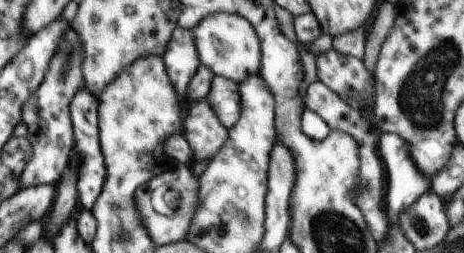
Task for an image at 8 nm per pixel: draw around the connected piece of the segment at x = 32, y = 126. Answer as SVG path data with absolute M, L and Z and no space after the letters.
M70 26L65 32L65 39L61 40L56 56L49 64L48 74L46 74L44 82L34 96L28 100L28 104L23 107L23 122L28 125L26 138L31 142L33 148L30 162L25 164L20 177L20 182L24 188L36 185L56 186L66 174L75 147L70 102L73 102L78 91L85 88L84 62L85 46L83 40L80 38L80 34Z

